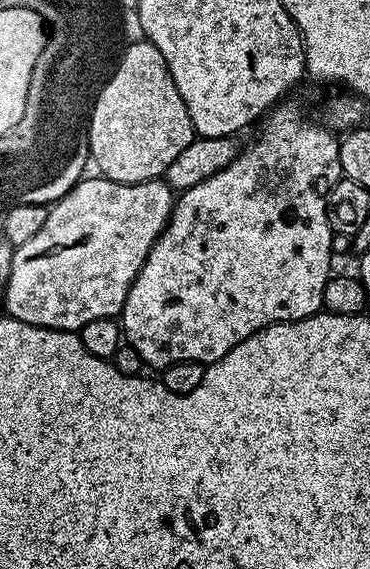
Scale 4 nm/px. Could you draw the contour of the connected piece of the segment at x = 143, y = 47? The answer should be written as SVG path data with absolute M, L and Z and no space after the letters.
M139 40L121 51L118 65L107 84L92 102L94 111L90 114L89 157L93 165L98 165L97 173L114 182L152 182L161 179L167 168L192 144L196 137L194 125L188 116L188 108L168 72L168 64L164 64L164 56L160 56L160 48L152 43Z

